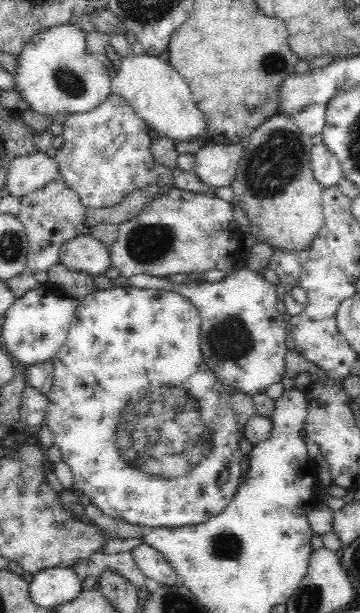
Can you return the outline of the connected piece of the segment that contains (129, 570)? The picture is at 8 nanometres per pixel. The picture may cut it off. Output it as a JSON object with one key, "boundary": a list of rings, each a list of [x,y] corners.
{"boundary":[[[97,551],[91,553],[88,560],[89,564],[92,565],[96,571],[102,569],[113,570],[129,582],[133,583],[137,590],[147,590],[145,586],[146,576],[137,566],[130,551],[113,554],[104,554],[101,551]]]}

